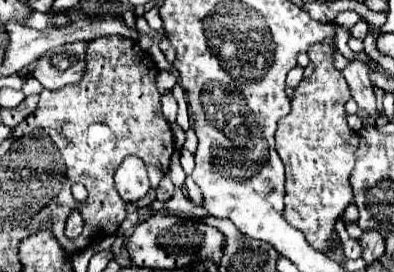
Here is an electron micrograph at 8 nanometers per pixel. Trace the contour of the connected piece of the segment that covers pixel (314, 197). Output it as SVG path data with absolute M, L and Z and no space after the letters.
M329 42L315 44L308 50L315 70L295 89L291 113L279 121L275 133L275 149L287 173L285 219L291 225L299 225L309 245L325 253L341 245L335 235L335 223L347 205L353 203L349 173L355 165L355 151L359 145L357 133L347 125L345 103L351 98L350 89L343 73L333 67L333 47Z

